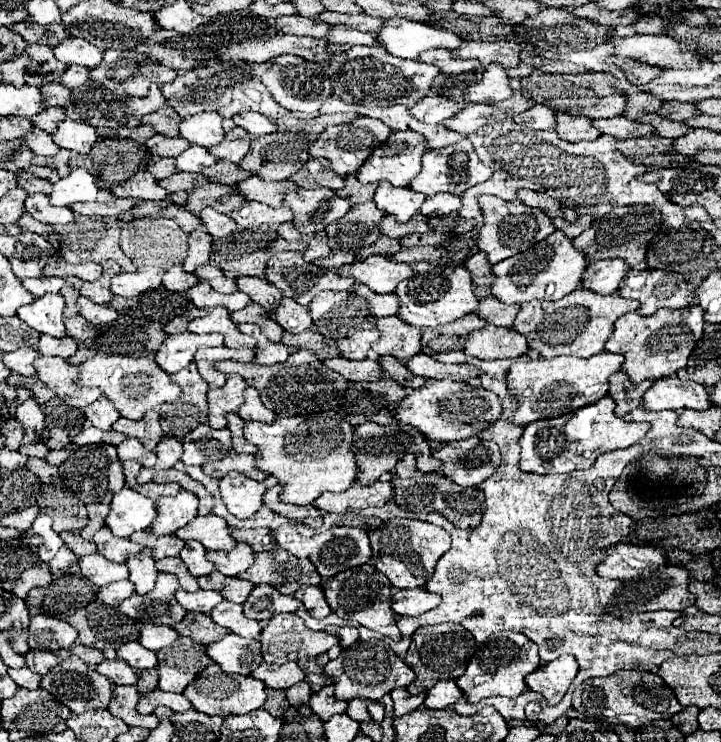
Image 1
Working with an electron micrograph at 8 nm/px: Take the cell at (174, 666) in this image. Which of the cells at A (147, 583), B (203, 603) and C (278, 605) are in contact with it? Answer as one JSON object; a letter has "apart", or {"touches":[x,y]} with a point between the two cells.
{"A":"apart","B":"apart","C":"apart"}

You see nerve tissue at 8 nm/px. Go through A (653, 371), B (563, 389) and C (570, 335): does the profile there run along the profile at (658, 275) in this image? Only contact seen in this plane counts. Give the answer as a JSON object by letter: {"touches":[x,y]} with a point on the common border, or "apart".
{"A":{"touches":[664,307]},"B":"apart","C":{"touches":[631,298]}}

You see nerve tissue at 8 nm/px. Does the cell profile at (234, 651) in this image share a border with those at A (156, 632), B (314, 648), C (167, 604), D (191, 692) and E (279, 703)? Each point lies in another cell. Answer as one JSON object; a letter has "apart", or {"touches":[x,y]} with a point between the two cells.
{"A":"apart","B":{"touches":[261,649]},"C":"apart","D":{"touches":[230,672]},"E":"apart"}

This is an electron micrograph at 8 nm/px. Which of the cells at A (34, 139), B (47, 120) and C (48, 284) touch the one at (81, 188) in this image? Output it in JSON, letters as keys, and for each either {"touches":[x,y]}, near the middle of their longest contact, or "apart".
{"A":"apart","B":"apart","C":"apart"}

